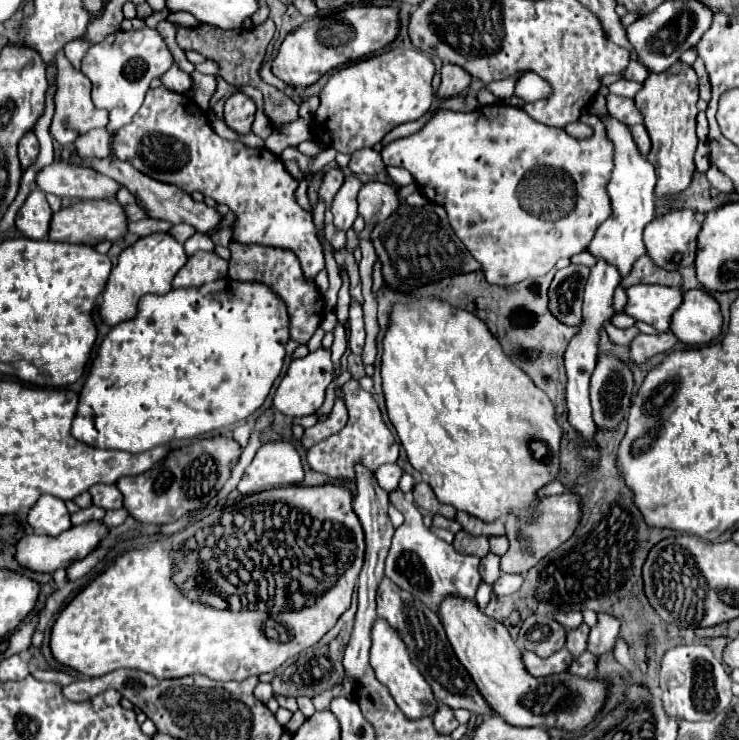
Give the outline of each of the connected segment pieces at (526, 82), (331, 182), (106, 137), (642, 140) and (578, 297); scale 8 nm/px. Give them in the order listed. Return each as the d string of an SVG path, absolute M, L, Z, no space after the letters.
M527 72L525 76L519 78L517 88L515 88L515 96L523 98L525 102L537 102L537 100L547 100L551 96L551 86L533 72Z
M333 168L333 170L327 170L327 172L325 172L323 184L321 184L317 196L319 196L319 200L325 202L327 208L331 208L331 202L333 202L335 194L337 194L339 188L343 186L343 180L345 180L345 178L343 178L341 168Z
M97 128L87 132L85 136L77 138L75 148L79 156L109 156L109 142L111 134L107 128Z
M641 124L639 126L629 126L629 132L631 132L631 136L633 136L635 144L637 144L637 150L647 154L649 146L651 146L651 140L649 140L649 136L645 132L645 126L641 126Z
M569 264L567 268L557 270L549 288L549 310L563 324L581 324L581 302L587 278L589 266Z

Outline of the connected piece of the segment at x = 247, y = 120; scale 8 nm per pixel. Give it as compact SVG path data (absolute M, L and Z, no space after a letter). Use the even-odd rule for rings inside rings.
M235 92L225 102L225 122L235 132L247 134L247 132L251 132L255 110L257 110L255 102L247 94Z

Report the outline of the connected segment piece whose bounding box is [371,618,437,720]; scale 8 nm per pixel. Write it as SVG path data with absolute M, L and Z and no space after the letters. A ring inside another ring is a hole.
M377 618L371 628L371 638L373 638L371 666L377 674L377 680L389 688L389 692L391 692L393 700L397 702L397 706L401 708L401 712L411 720L417 720L421 716L433 716L433 712L437 710L437 702L431 692L431 686L427 684L427 680L423 678L419 668L411 662L409 650L405 646L405 642L399 638L399 634L389 626L389 622L385 622L383 618Z

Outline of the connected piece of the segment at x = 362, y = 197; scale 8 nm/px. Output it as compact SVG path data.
M367 182L357 194L357 212L363 216L365 222L385 222L393 210L399 208L397 200L397 186L381 184L381 182Z

